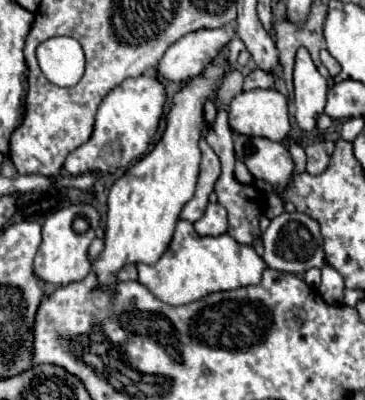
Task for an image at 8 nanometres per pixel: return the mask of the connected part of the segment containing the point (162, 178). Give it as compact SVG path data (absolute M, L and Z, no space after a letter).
M223 48L217 58L193 80L187 80L181 90L175 92L171 110L167 114L167 126L163 138L155 148L139 158L109 190L109 212L105 228L105 250L97 260L93 260L91 270L97 274L101 284L113 286L117 282L115 272L125 264L153 264L169 246L175 224L179 220L181 208L193 198L197 176L199 176L199 138L203 132L203 108L205 102L215 102L219 96L219 86L231 70L227 60L227 48Z

